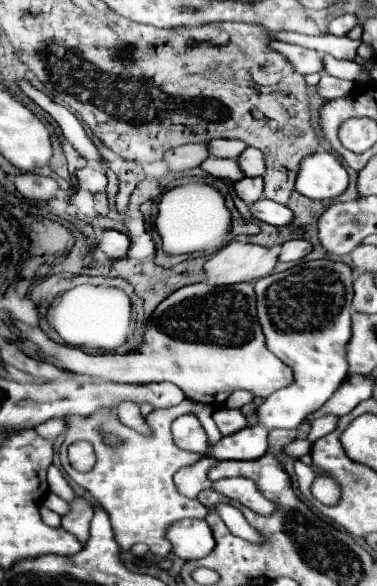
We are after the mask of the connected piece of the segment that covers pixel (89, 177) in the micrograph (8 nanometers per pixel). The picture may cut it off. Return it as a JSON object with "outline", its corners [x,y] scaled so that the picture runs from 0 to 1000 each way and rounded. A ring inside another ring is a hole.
{"outline":[[[225,283],[204,294],[204,307],[210,307],[210,321],[236,324],[236,328],[268,328],[284,317],[279,294],[236,287],[236,283]]]}

